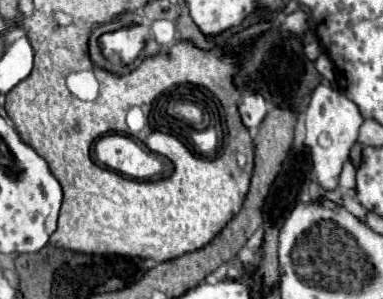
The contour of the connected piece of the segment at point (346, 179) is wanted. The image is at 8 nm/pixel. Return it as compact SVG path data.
M347 161L341 171L341 187L355 189L355 167L351 165L351 161Z

